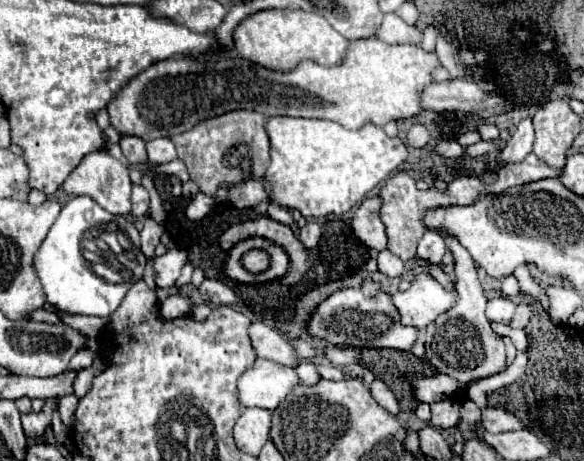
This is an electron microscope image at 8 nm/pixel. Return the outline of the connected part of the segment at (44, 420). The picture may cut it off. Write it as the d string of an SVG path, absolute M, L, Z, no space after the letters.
M46 399L42 411L30 411L30 413L22 413L20 419L22 419L22 427L24 427L24 433L30 441L34 439L44 439L46 435L46 429L52 427L52 415L54 411L58 409L58 401L56 399Z

